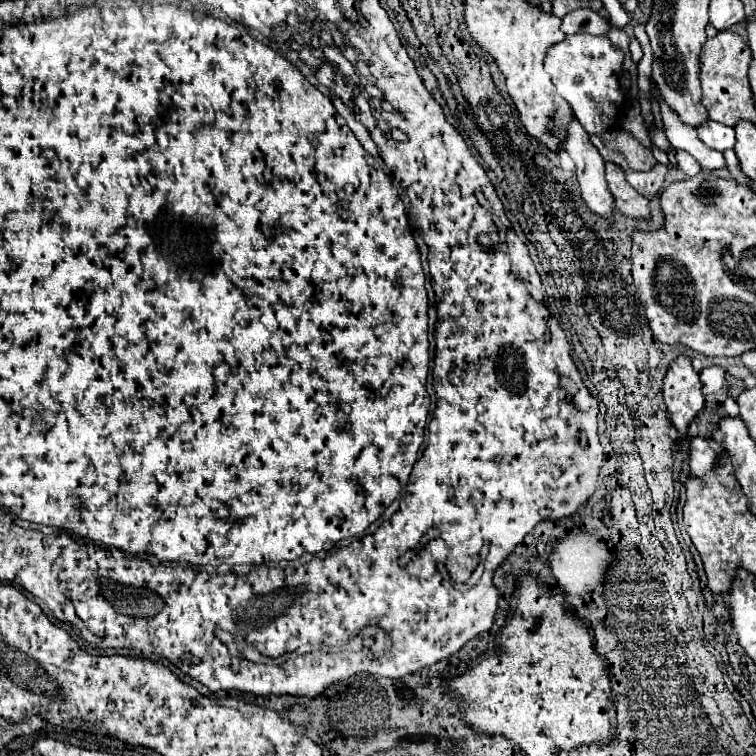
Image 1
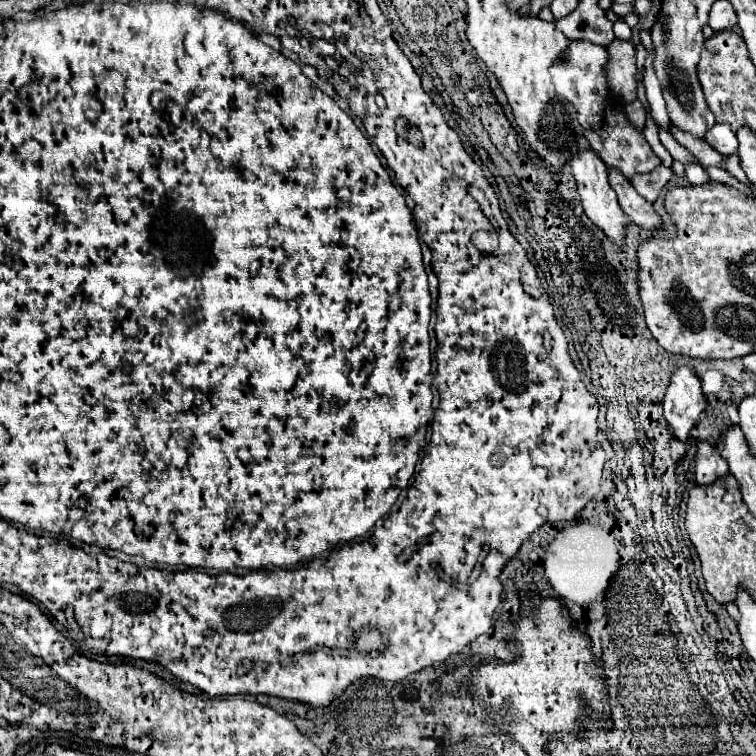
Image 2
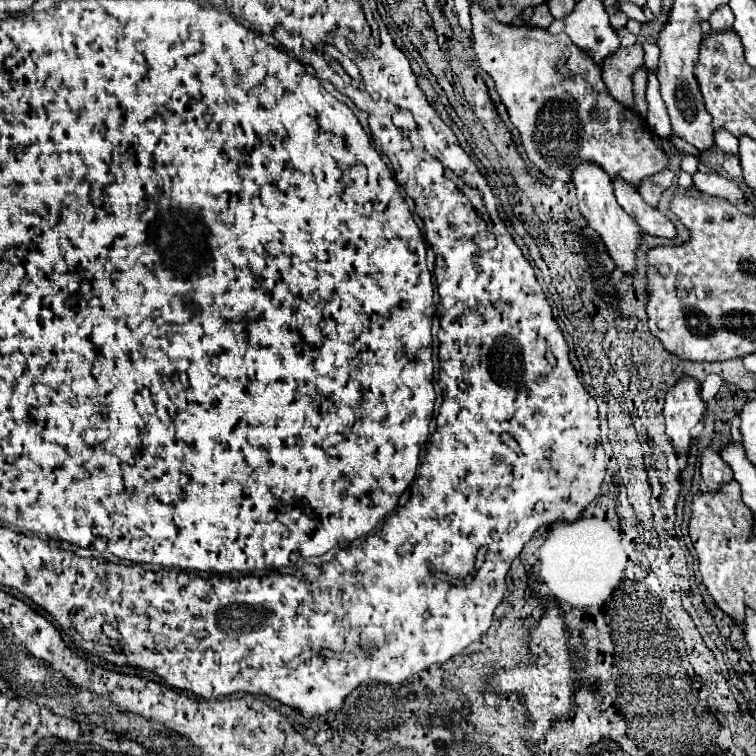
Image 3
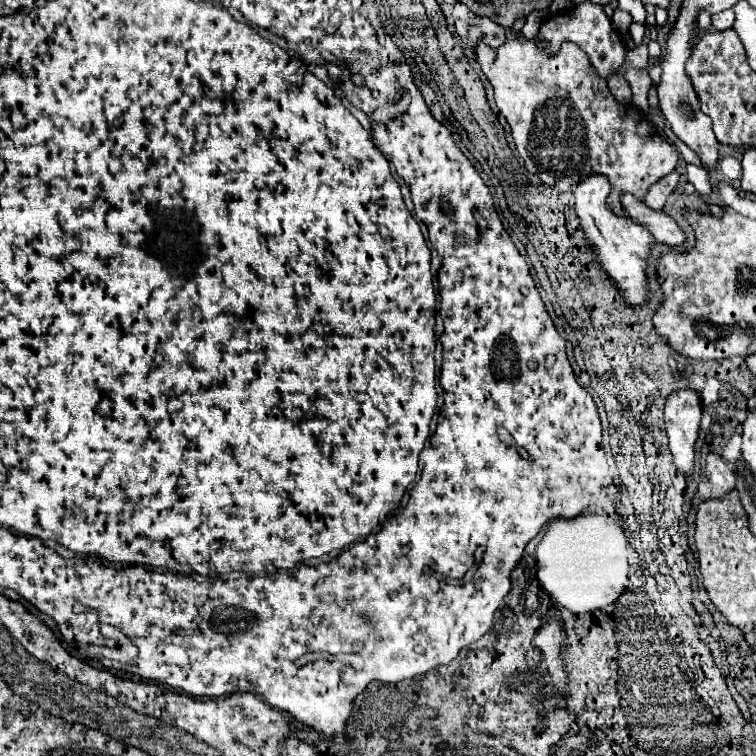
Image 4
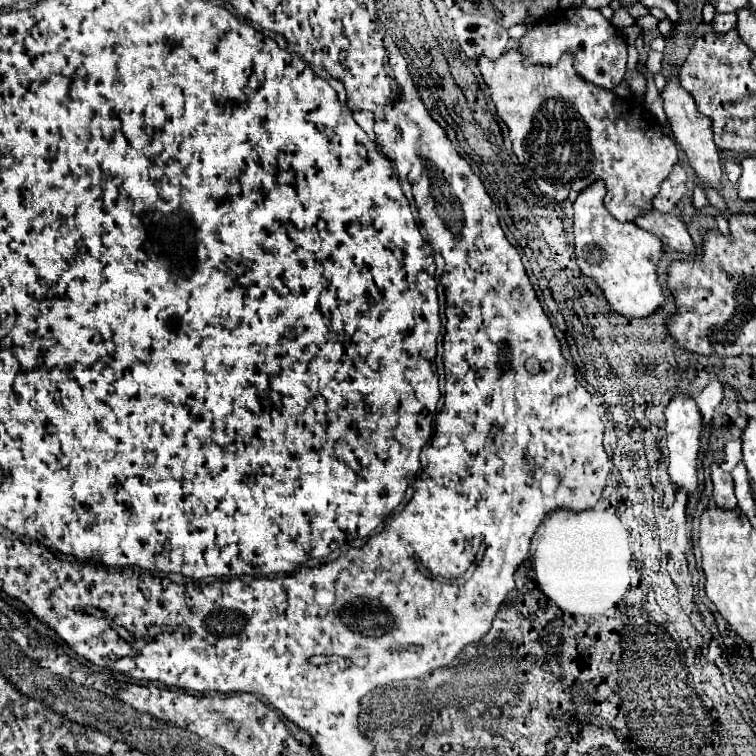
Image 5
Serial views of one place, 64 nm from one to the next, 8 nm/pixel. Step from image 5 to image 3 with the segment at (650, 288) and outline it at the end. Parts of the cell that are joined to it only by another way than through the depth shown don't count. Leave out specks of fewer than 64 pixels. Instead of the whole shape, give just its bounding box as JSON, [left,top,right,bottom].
[572,162,642,272]

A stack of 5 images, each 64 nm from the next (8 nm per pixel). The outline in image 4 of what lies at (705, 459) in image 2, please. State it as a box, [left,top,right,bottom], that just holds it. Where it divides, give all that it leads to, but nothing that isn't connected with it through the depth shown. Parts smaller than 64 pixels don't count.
[706,454,736,498]

